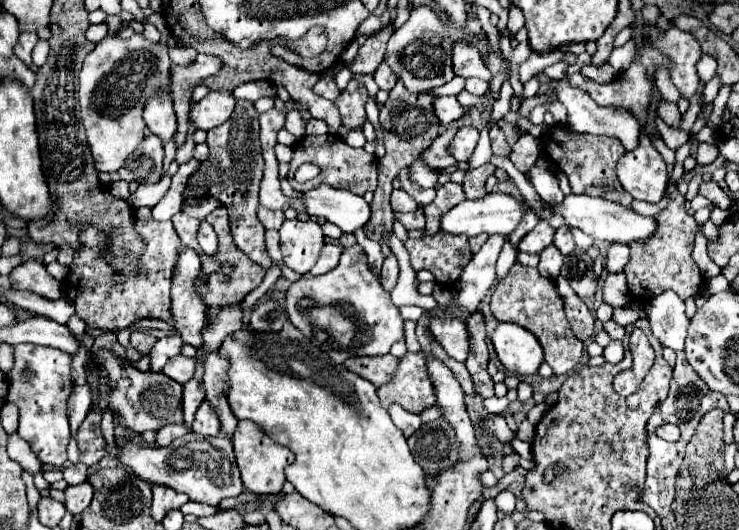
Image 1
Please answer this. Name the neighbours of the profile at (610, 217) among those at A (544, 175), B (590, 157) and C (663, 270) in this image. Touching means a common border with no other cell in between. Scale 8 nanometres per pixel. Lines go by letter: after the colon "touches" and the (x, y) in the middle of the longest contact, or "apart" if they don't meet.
A: touches (558, 203)
B: touches (602, 197)
C: touches (648, 237)

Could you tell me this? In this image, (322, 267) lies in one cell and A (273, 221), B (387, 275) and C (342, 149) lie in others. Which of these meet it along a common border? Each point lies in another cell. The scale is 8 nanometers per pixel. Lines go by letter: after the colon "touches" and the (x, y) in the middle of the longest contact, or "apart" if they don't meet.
A: apart
B: apart
C: apart

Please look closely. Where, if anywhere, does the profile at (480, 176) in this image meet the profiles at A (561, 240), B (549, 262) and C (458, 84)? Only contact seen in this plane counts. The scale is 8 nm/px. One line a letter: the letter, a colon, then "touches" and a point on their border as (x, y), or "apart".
A: apart
B: apart
C: apart

